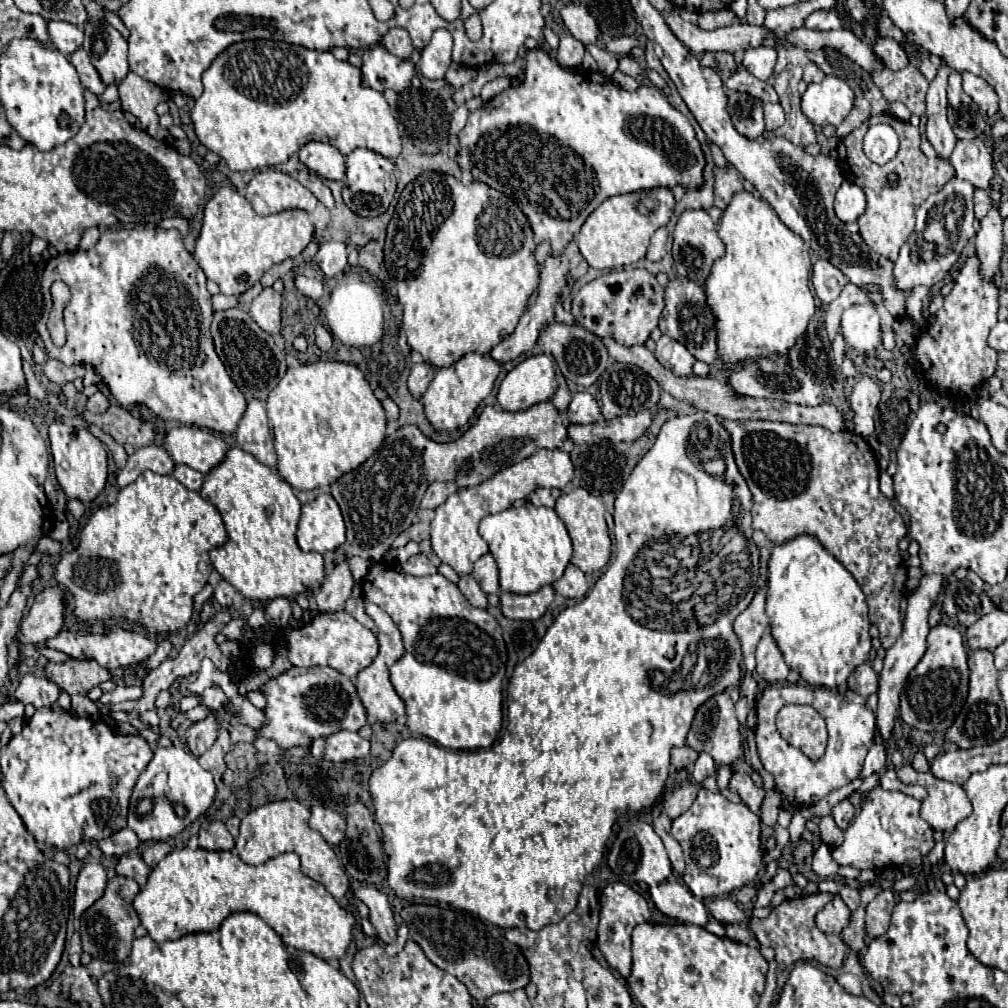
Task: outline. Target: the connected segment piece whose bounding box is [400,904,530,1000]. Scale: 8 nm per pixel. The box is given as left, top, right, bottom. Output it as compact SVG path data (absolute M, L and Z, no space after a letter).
M410 904L410 906L400 910L400 916L410 930L410 938L424 950L428 960L432 964L436 964L438 968L454 974L458 980L462 980L466 984L468 992L476 1000L486 1000L496 992L512 992L512 990L518 990L518 988L526 988L526 984L530 982L530 966L528 966L522 950L516 944L512 944L504 938L502 928L498 928L494 924L486 924L486 922L474 918L468 912L452 910L450 906Z

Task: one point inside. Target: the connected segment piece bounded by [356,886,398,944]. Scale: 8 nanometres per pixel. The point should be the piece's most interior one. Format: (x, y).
(381, 916)

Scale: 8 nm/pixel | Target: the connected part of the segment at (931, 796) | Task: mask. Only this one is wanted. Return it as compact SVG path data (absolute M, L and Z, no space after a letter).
M914 772L914 782L926 788L928 796L922 800L920 816L934 828L934 830L954 830L958 822L962 822L972 812L972 804L960 784L952 784L932 776L930 772Z

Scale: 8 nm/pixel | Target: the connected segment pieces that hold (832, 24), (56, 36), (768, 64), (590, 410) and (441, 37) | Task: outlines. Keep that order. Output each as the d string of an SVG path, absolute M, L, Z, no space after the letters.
M818 10L804 20L804 26L810 30L836 30L842 28L842 22L834 10Z
M48 22L48 34L54 48L58 48L64 56L70 56L76 48L82 46L82 40L84 40L82 30L66 22Z
M768 46L748 48L742 58L742 66L760 80L768 80L772 76L774 64L776 64L776 50Z
M588 392L574 394L566 416L572 424L592 424L592 422L596 422L600 418L600 408L598 408L596 398Z
M440 28L432 34L430 44L420 54L420 70L428 80L442 80L452 64L452 34Z

